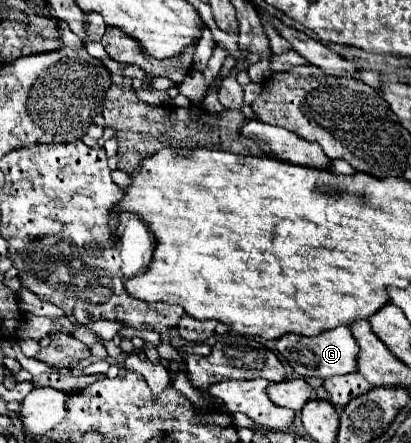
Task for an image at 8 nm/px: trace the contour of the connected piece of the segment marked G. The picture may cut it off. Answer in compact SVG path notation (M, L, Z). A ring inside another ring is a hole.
M346 325L338 329L324 331L316 337L302 337L302 335L284 335L276 341L276 347L280 355L290 363L290 367L300 375L300 377L320 377L328 379L334 375L348 375L356 371L356 357L358 357L358 343L350 329Z

